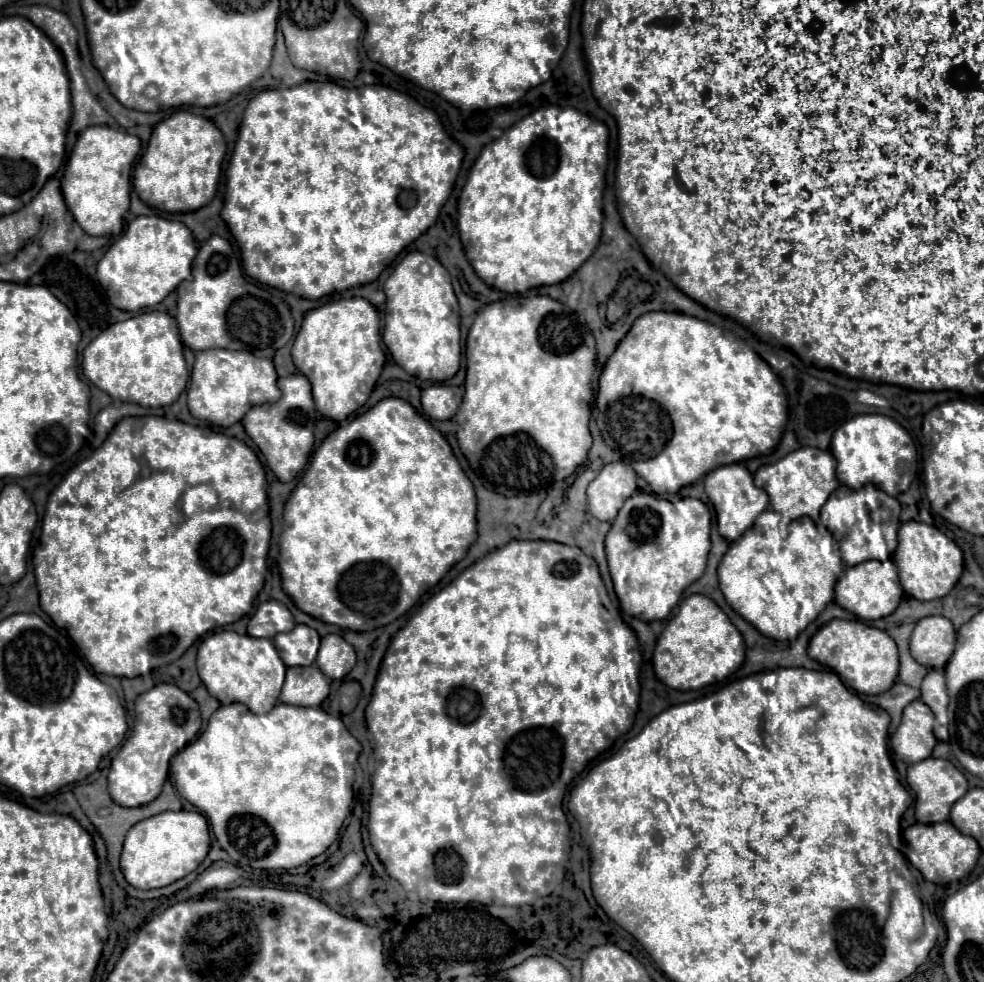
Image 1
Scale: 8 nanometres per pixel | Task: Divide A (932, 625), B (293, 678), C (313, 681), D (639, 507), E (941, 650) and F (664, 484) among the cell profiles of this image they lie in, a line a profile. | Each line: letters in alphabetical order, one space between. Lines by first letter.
A E
B C
D
F

